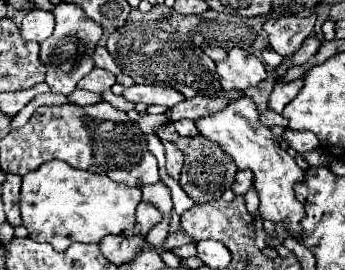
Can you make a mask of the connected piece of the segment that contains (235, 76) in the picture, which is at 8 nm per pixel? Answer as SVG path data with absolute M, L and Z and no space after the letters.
M229 49L229 59L217 63L217 73L225 91L245 91L267 79L265 65L255 55L243 49Z

